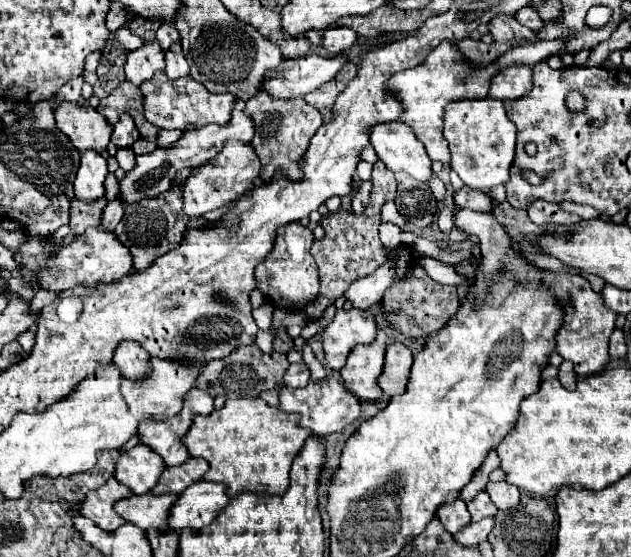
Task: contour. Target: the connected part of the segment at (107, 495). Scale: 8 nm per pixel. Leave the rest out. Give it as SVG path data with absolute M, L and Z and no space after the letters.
M112 477L102 487L88 491L84 501L80 503L80 515L94 521L104 531L116 531L124 523L124 519L114 511L114 501L128 495L130 489L126 489Z

